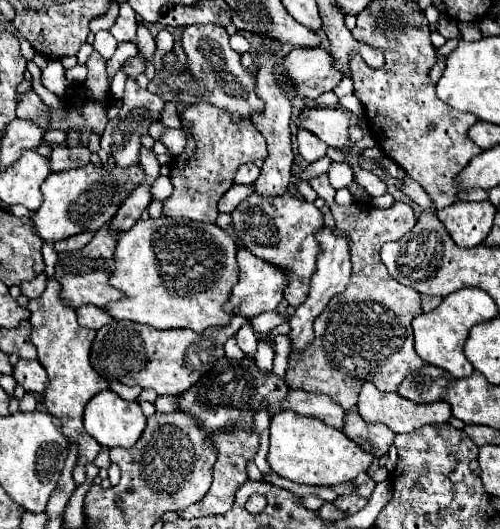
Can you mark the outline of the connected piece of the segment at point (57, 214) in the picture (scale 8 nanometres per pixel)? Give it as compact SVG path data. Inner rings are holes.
M87 165L81 169L51 173L41 185L43 203L31 215L31 223L35 233L45 241L61 241L71 235L83 231L97 231L105 221L115 217L119 205L127 199L127 195L143 181L143 169L135 171L119 171L119 169L103 169L95 165ZM131 183L131 187L127 187Z

